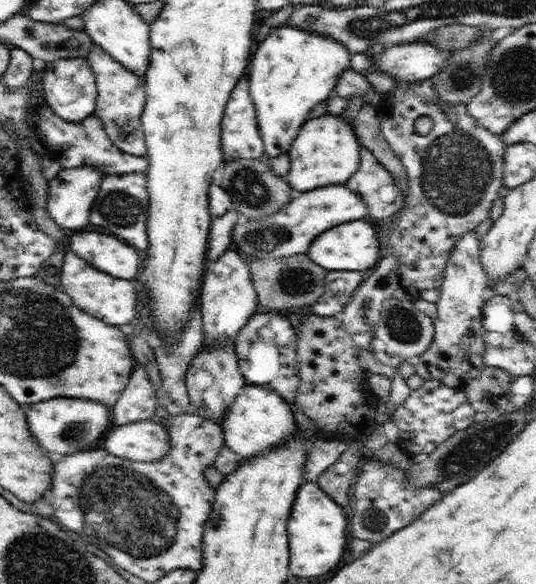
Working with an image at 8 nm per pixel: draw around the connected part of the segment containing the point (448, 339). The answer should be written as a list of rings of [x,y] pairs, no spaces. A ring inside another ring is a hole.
[[[473,231],[467,233],[450,252],[441,293],[436,301],[437,316],[433,319],[433,339],[426,351],[414,361],[416,374],[423,380],[435,380],[449,387],[465,390],[469,381],[483,371],[485,330],[482,324],[482,307],[488,298],[488,289],[487,270],[483,268],[480,258],[480,241]]]

